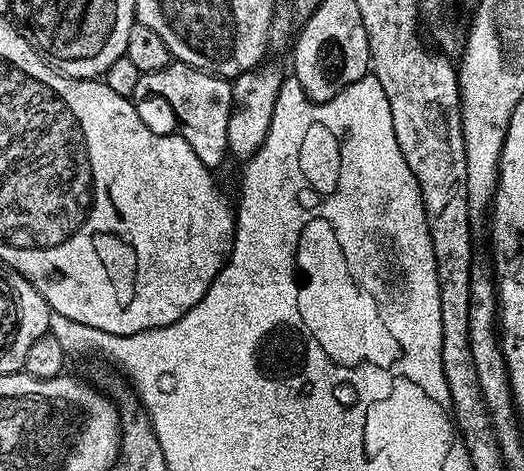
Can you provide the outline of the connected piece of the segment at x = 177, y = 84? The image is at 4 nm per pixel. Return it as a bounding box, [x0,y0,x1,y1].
[130,62,232,169]

